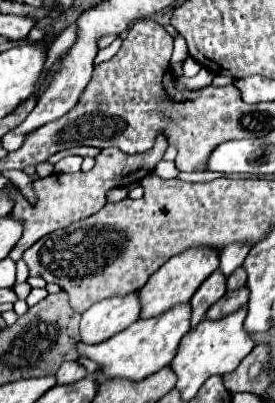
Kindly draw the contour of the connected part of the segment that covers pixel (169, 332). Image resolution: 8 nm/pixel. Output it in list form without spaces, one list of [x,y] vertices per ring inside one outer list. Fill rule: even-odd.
[[[186,303],[186,305],[172,307],[170,311],[162,313],[162,317],[140,319],[104,343],[98,343],[98,345],[78,343],[76,349],[80,355],[84,355],[100,365],[100,369],[94,375],[96,383],[100,383],[104,379],[114,379],[114,377],[128,379],[128,381],[142,381],[172,361],[180,339],[188,331],[190,331],[190,305]]]

